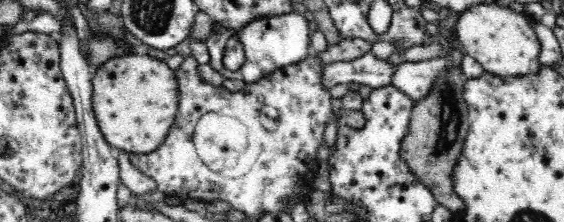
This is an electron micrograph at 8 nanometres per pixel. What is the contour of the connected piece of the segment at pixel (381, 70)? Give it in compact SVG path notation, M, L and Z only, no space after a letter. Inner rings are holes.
M370 52L351 61L333 62L321 67L320 85L331 90L337 84L359 82L372 90L383 88L391 82L394 68L386 60L377 60Z

